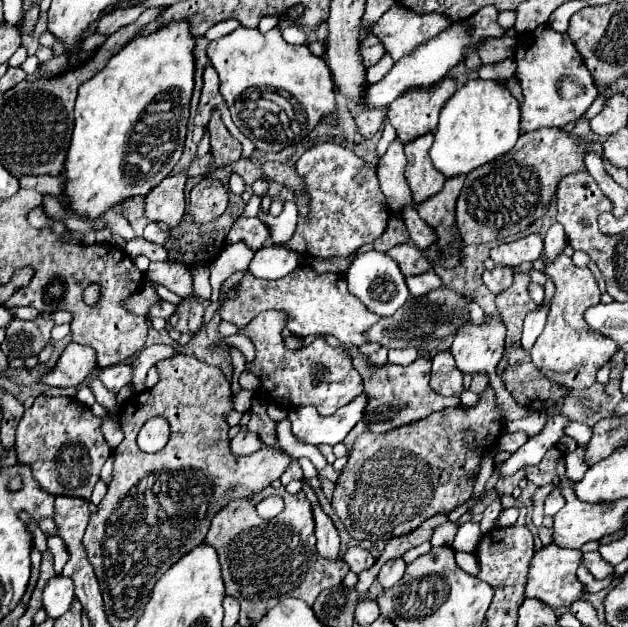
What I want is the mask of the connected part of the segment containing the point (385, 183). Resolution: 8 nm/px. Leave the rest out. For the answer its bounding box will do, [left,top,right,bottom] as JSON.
[377,140,413,214]

